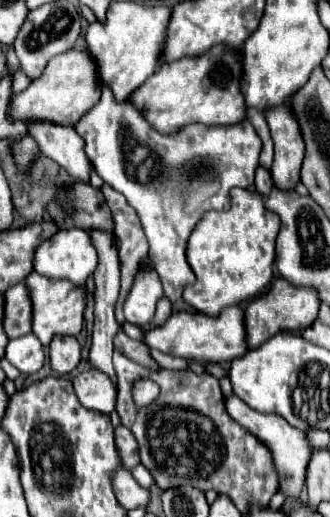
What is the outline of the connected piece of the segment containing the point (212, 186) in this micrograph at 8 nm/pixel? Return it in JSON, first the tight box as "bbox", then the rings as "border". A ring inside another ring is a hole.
{"bbox":[75,86,261,302],"border":[[[109,86],[103,88],[101,100],[81,116],[81,120],[75,124],[77,134],[85,140],[85,154],[99,172],[99,176],[113,186],[117,192],[121,192],[129,204],[137,210],[143,230],[149,240],[149,258],[155,264],[155,272],[161,278],[165,296],[171,302],[181,300],[183,286],[187,282],[193,282],[193,270],[189,268],[185,260],[185,244],[189,238],[189,232],[195,228],[199,218],[207,210],[225,210],[229,208],[229,190],[233,186],[237,188],[251,188],[255,170],[259,166],[259,152],[261,152],[261,138],[253,130],[249,120],[243,120],[235,126],[205,126],[205,124],[187,124],[179,132],[173,134],[159,134],[149,126],[149,122],[143,118],[143,114],[129,102],[117,102],[113,100],[113,92]],[[203,188],[203,198],[195,200],[193,196],[197,190]]]}

